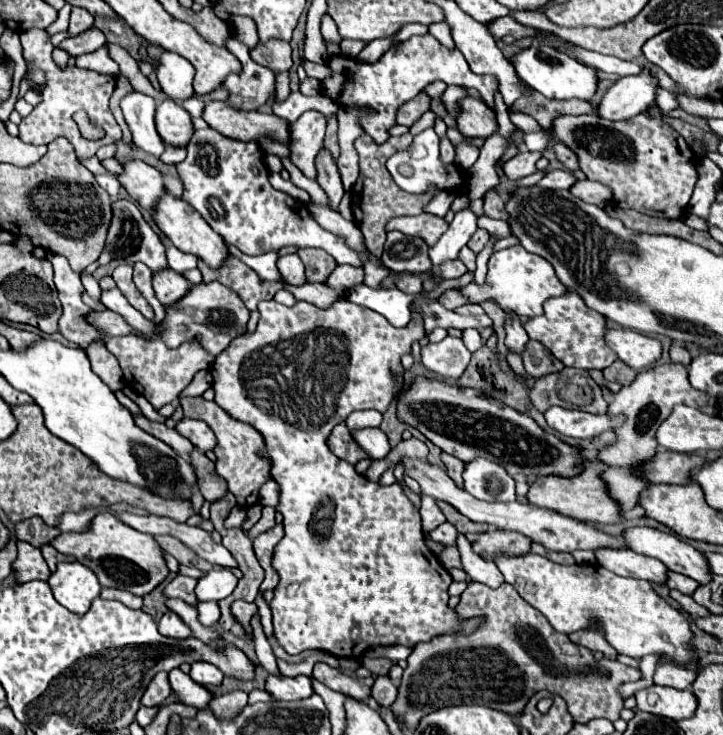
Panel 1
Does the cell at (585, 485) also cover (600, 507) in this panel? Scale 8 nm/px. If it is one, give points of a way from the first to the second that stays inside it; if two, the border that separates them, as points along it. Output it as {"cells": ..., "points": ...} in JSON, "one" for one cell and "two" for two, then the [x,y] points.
{"cells":"one","points":[[586,500]]}

